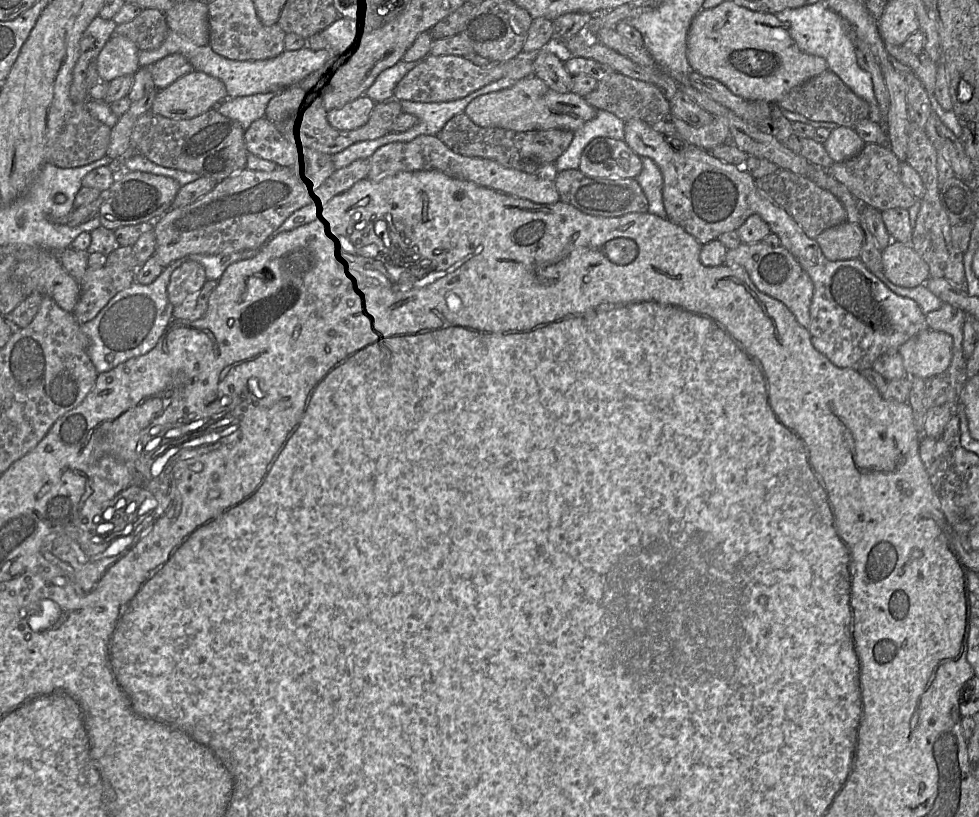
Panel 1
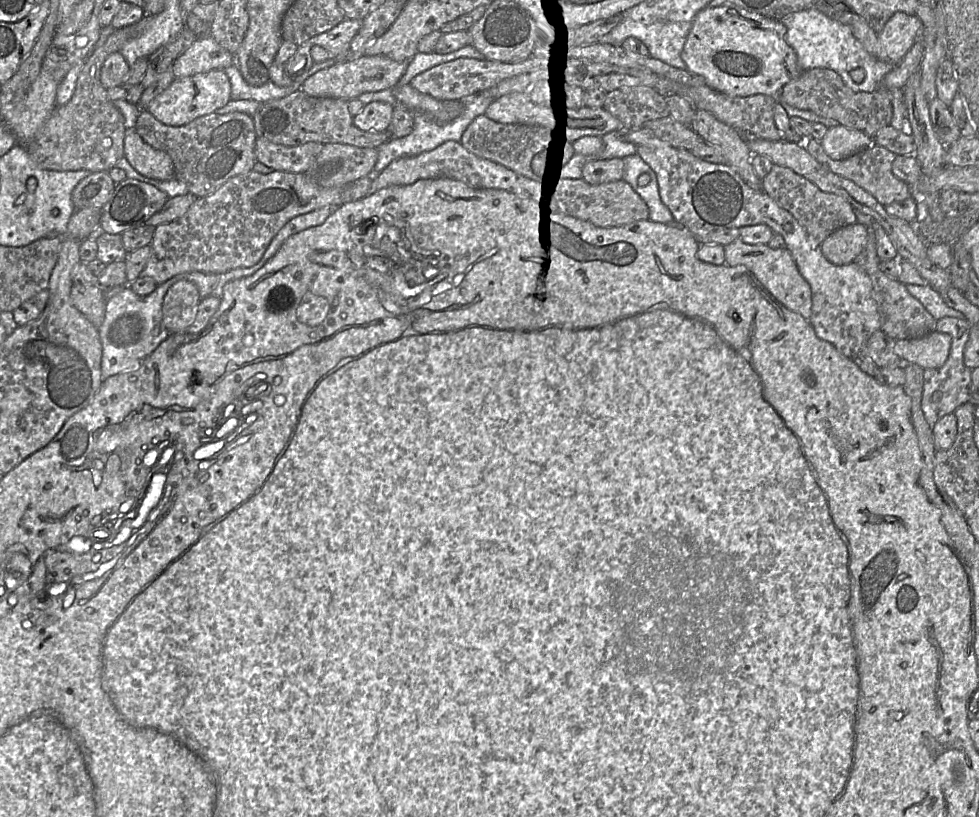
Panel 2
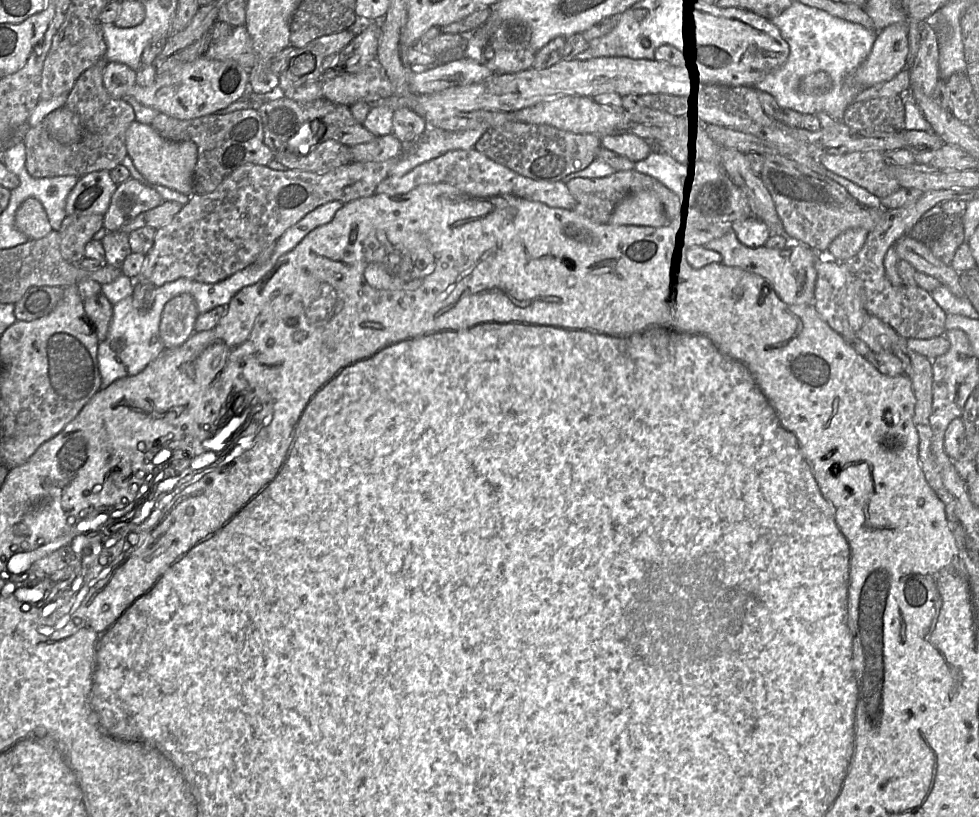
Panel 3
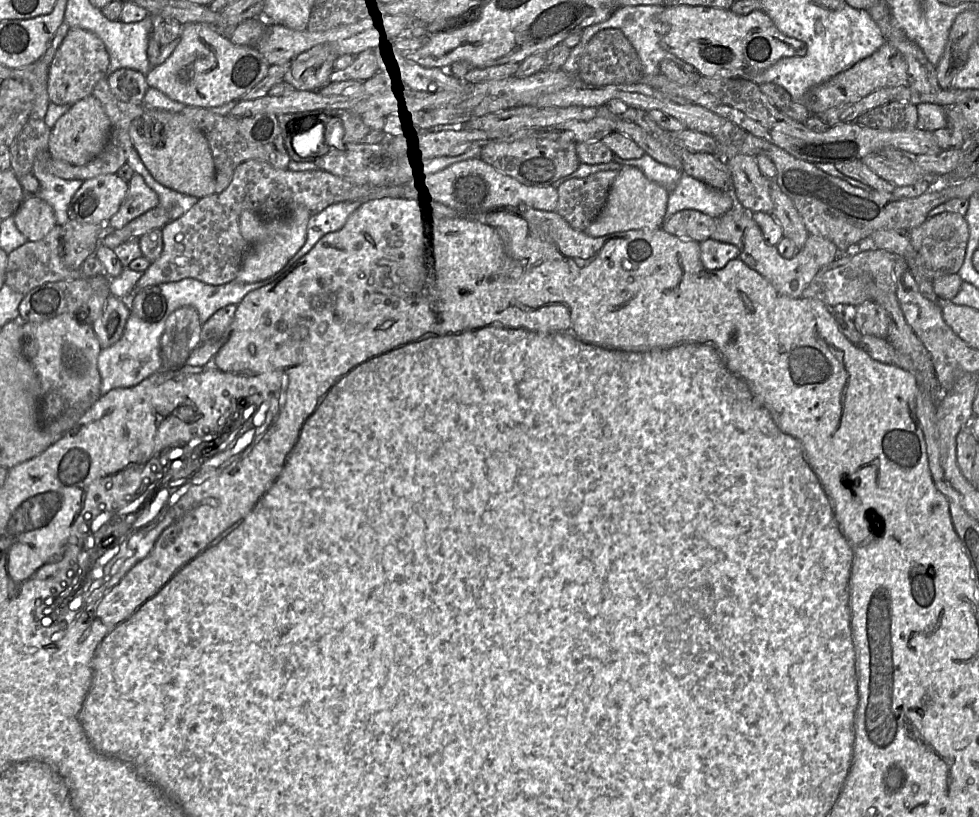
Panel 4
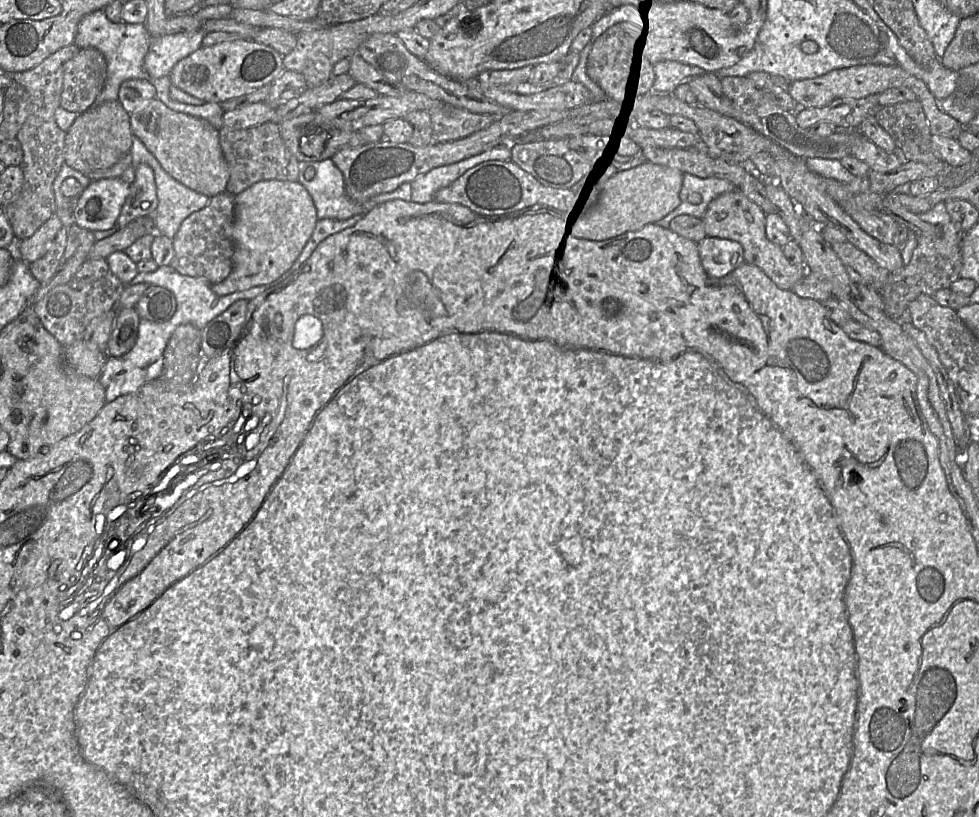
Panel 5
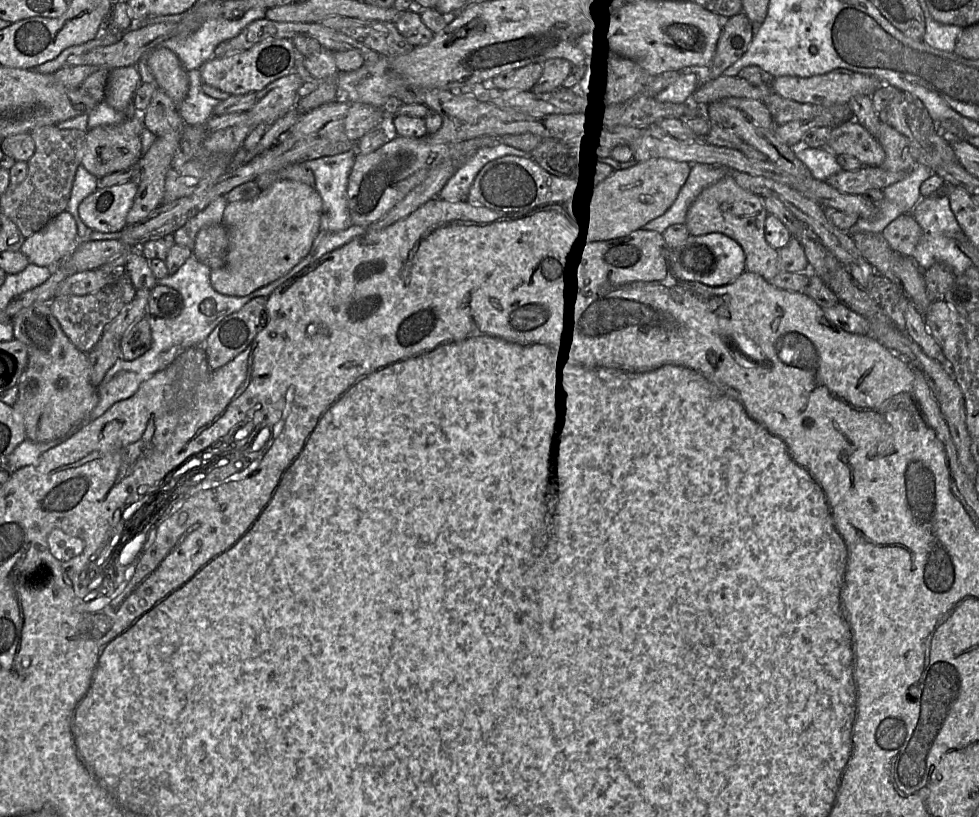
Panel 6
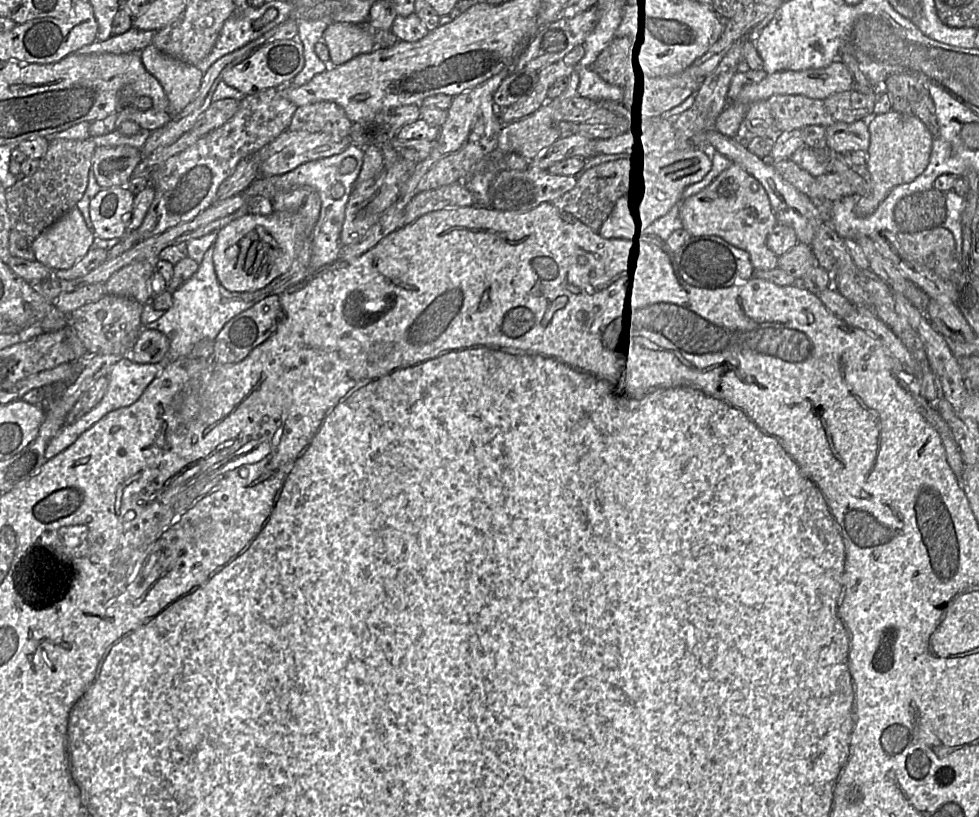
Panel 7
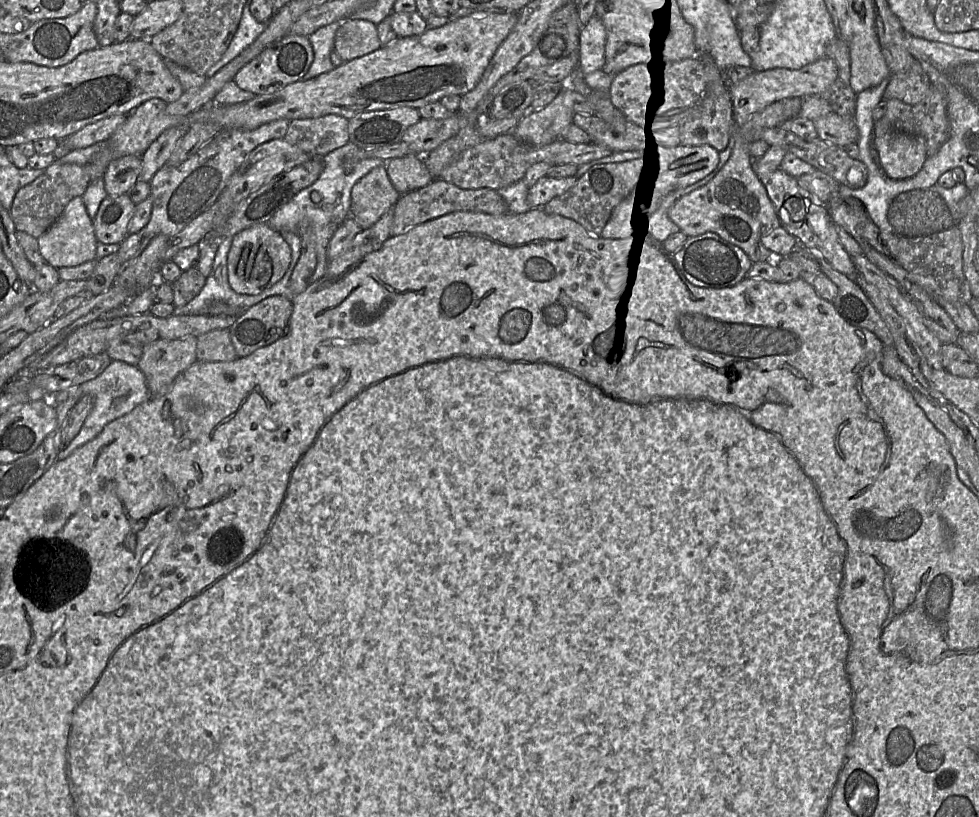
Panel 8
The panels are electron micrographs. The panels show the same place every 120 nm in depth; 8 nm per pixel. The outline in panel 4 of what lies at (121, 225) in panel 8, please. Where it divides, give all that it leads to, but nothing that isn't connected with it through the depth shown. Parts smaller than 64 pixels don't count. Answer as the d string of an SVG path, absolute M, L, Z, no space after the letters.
M116 173L84 180L73 195L68 216L84 223L105 223L118 211L128 190L128 182Z

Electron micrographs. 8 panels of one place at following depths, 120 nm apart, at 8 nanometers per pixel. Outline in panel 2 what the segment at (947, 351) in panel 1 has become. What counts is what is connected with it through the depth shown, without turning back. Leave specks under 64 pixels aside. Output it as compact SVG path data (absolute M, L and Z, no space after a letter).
M933 331L923 337L896 341L896 352L903 363L912 363L923 369L942 367L948 359L952 337Z

